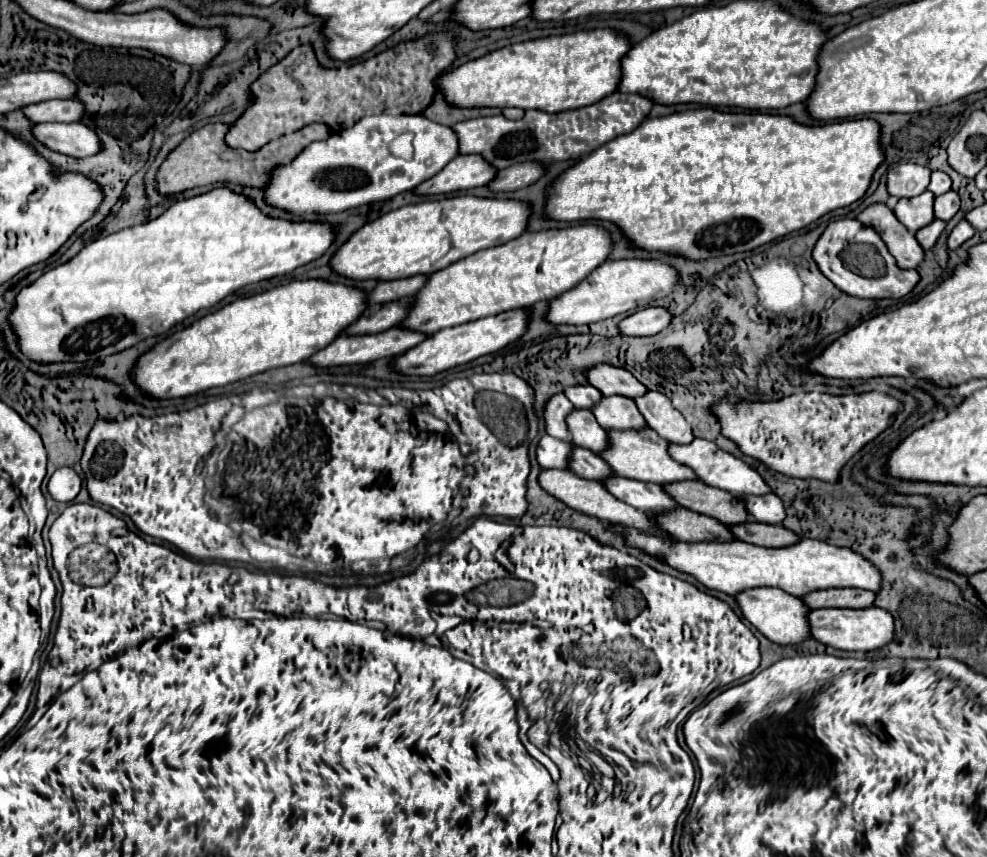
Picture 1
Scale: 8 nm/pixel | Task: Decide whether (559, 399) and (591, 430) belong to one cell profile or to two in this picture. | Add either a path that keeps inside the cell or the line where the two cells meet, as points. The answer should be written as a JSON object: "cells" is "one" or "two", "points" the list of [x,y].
{"cells":"two","points":[[571,441],[571,434],[569,433],[567,425],[567,417],[568,414],[571,414],[575,409]]}

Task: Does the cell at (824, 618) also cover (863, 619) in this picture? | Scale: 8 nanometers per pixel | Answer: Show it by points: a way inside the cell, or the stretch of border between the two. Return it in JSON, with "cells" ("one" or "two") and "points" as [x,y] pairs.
{"cells":"one","points":[[841,619]]}

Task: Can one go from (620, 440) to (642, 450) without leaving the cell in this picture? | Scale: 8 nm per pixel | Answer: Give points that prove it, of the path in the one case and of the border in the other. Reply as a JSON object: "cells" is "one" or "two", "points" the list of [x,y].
{"cells":"one","points":[[633,439]]}

